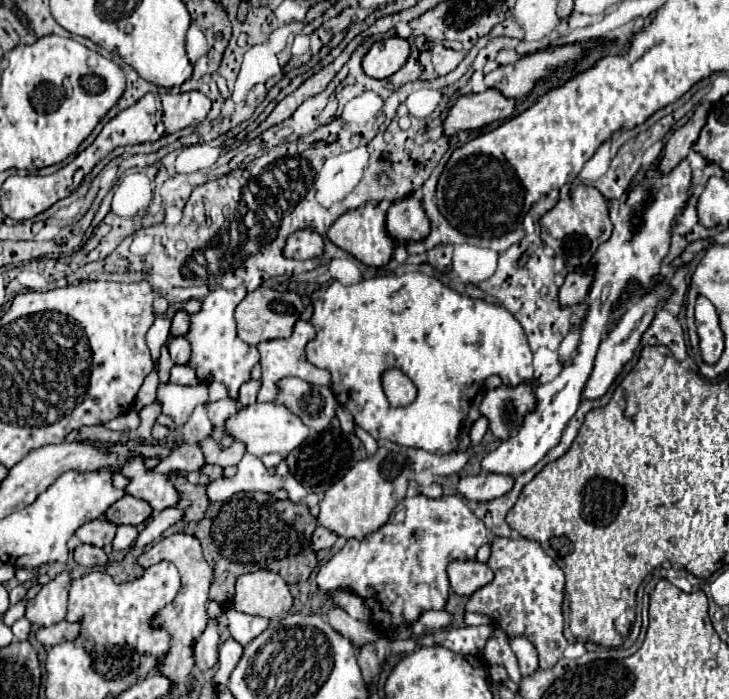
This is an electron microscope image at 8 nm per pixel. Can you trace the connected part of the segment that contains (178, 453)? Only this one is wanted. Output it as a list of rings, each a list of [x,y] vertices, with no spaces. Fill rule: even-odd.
[[[183,444],[181,448],[173,450],[165,460],[161,460],[151,470],[159,472],[159,474],[169,474],[173,470],[179,470],[179,472],[187,474],[187,472],[201,470],[203,464],[205,464],[205,456],[203,456],[201,448],[197,444]]]

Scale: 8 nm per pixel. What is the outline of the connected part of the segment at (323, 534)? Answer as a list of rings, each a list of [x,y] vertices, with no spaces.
[[[317,526],[317,530],[313,532],[313,538],[311,538],[311,548],[315,552],[319,552],[323,548],[331,548],[335,544],[335,540],[337,540],[337,536],[331,530],[327,530],[323,526]]]

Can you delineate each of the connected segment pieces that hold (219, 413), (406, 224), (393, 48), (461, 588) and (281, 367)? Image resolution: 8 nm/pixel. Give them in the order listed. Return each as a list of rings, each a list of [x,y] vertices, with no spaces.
[[[225,398],[209,406],[209,419],[214,424],[214,431],[211,438],[217,442],[225,436],[225,421],[238,411],[237,402],[230,398]]]
[[[409,196],[389,206],[385,228],[395,242],[417,242],[429,236],[429,218],[423,212],[421,202]]]
[[[399,36],[375,42],[363,60],[363,70],[371,78],[389,78],[407,62],[409,54],[409,42]]]
[[[455,560],[447,568],[449,582],[455,594],[459,596],[471,596],[475,590],[483,588],[493,580],[493,572],[487,564],[481,564],[477,560]]]
[[[297,320],[295,328],[293,328],[293,334],[289,338],[285,338],[285,340],[269,340],[269,342],[261,342],[257,346],[259,354],[261,354],[261,368],[263,368],[263,376],[261,376],[263,384],[261,384],[257,402],[273,402],[275,394],[277,394],[277,382],[281,378],[285,378],[285,376],[295,376],[295,378],[301,378],[301,380],[311,382],[311,384],[323,384],[323,386],[329,384],[329,372],[315,368],[305,358],[305,346],[313,336],[315,336],[315,330],[313,330],[311,322]]]

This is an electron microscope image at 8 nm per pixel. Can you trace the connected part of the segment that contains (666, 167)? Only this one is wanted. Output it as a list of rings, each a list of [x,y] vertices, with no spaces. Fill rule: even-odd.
[[[701,104],[695,110],[695,114],[689,118],[689,122],[673,132],[673,136],[669,138],[669,142],[665,146],[665,154],[663,154],[663,158],[661,158],[661,162],[657,166],[657,170],[661,174],[671,172],[681,160],[687,158],[687,152],[691,150],[691,146],[695,144],[701,128],[705,126],[707,110],[709,110],[709,104]]]

